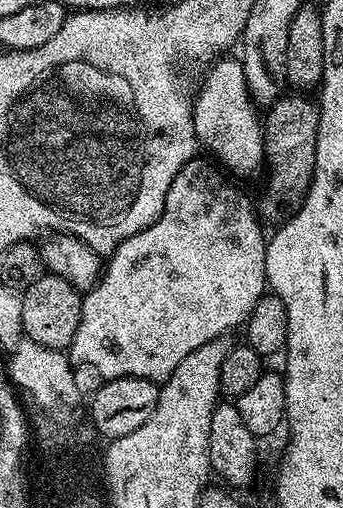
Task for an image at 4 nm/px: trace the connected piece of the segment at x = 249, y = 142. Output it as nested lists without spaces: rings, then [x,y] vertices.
[[[220,58],[213,63],[217,64],[205,74],[200,93],[197,96],[195,93],[192,121],[196,139],[203,147],[205,144],[213,152],[211,155],[229,173],[256,172],[260,164],[262,168],[266,160],[262,116],[258,111],[258,105],[252,100],[252,93],[246,86],[243,63],[239,59],[224,59],[228,58]]]

